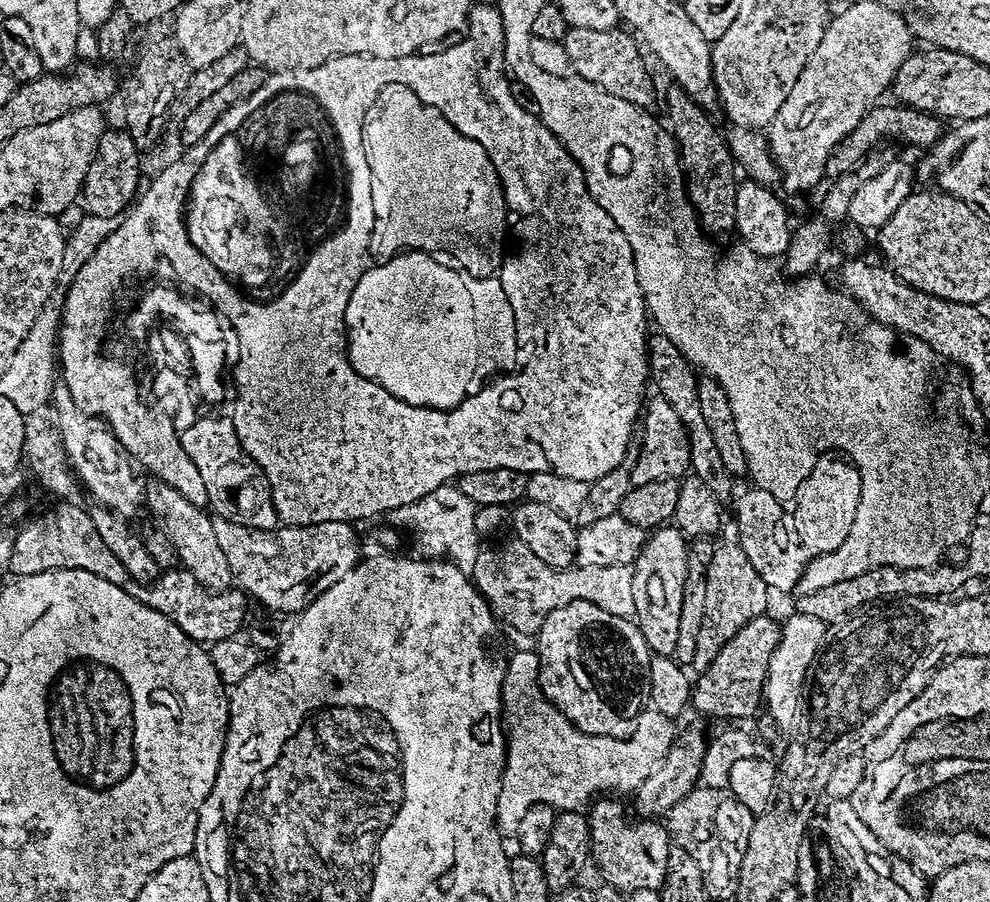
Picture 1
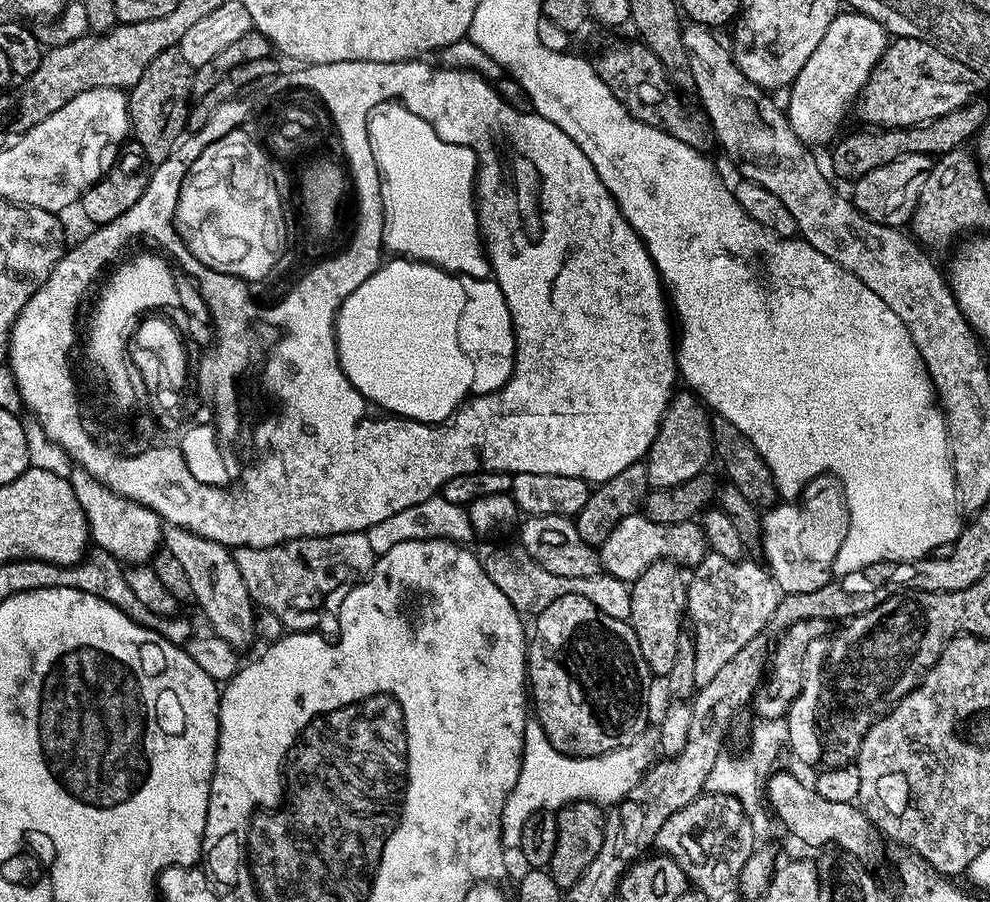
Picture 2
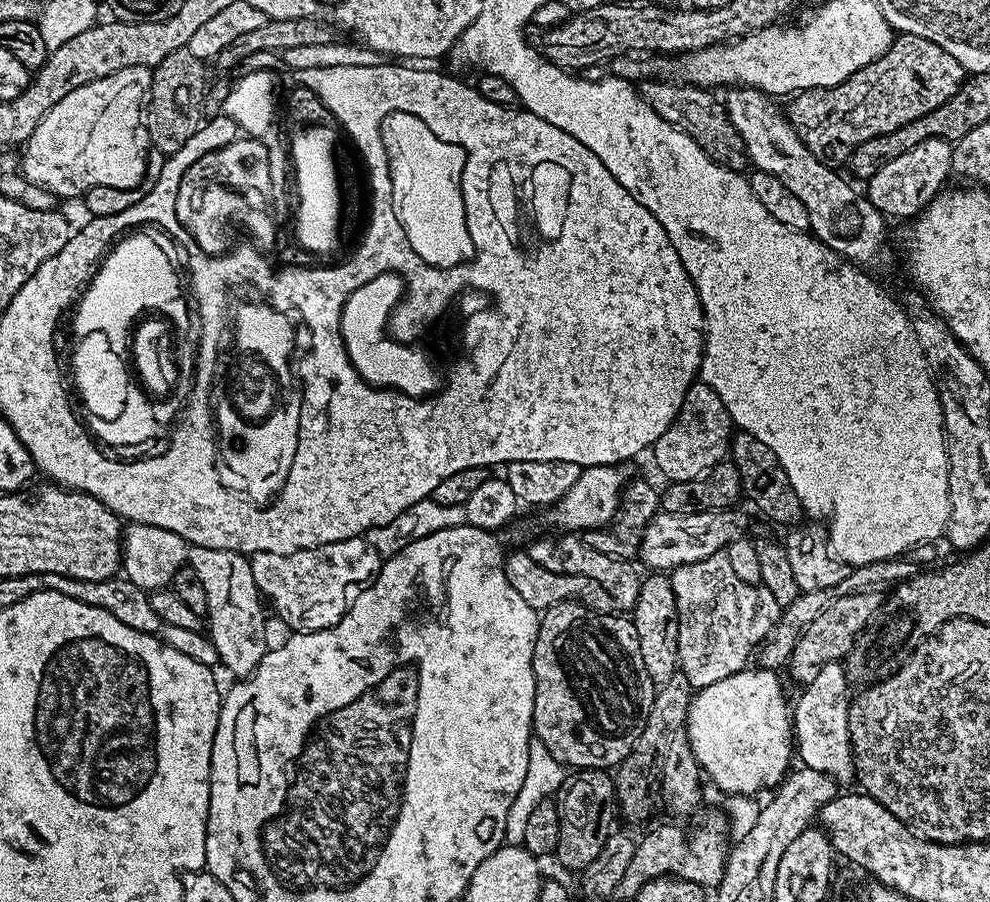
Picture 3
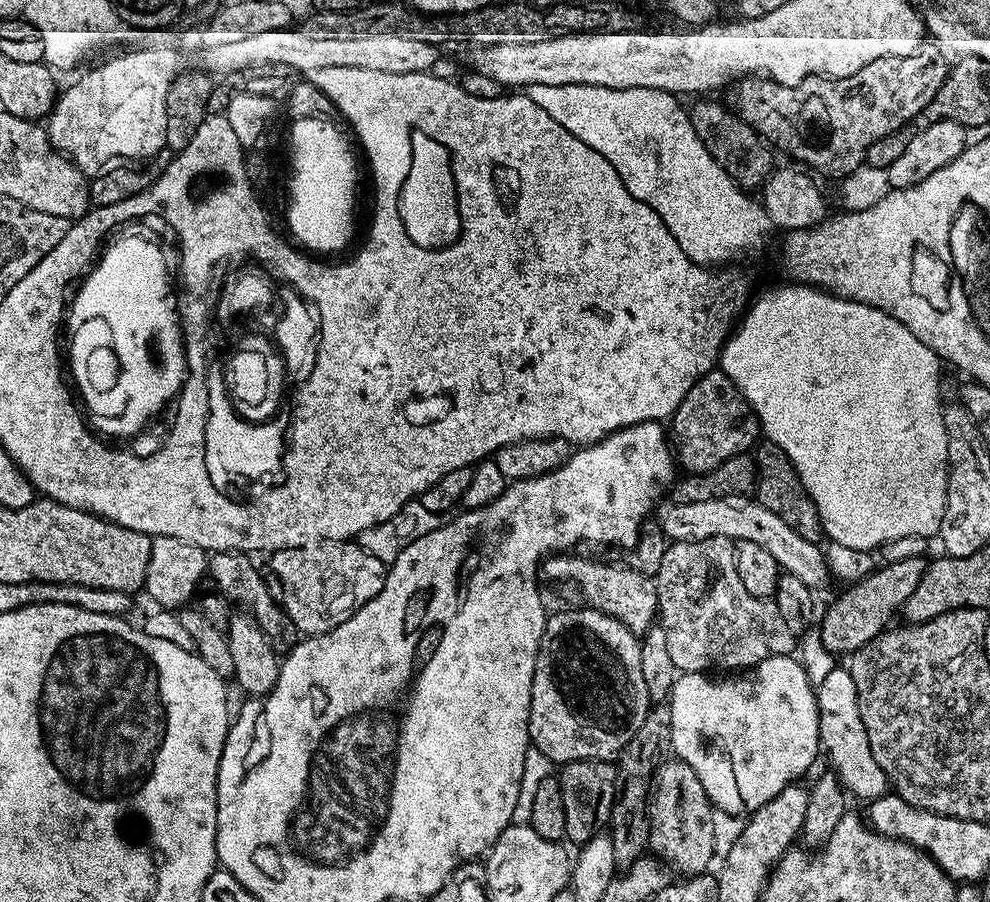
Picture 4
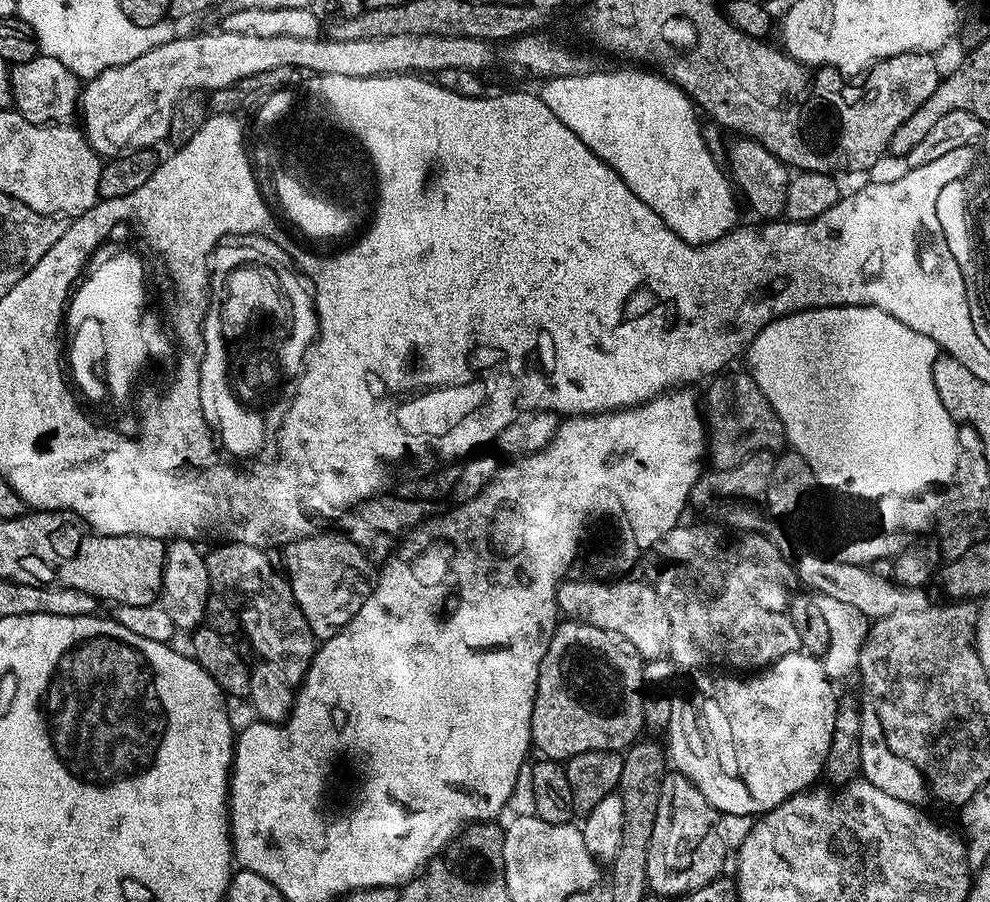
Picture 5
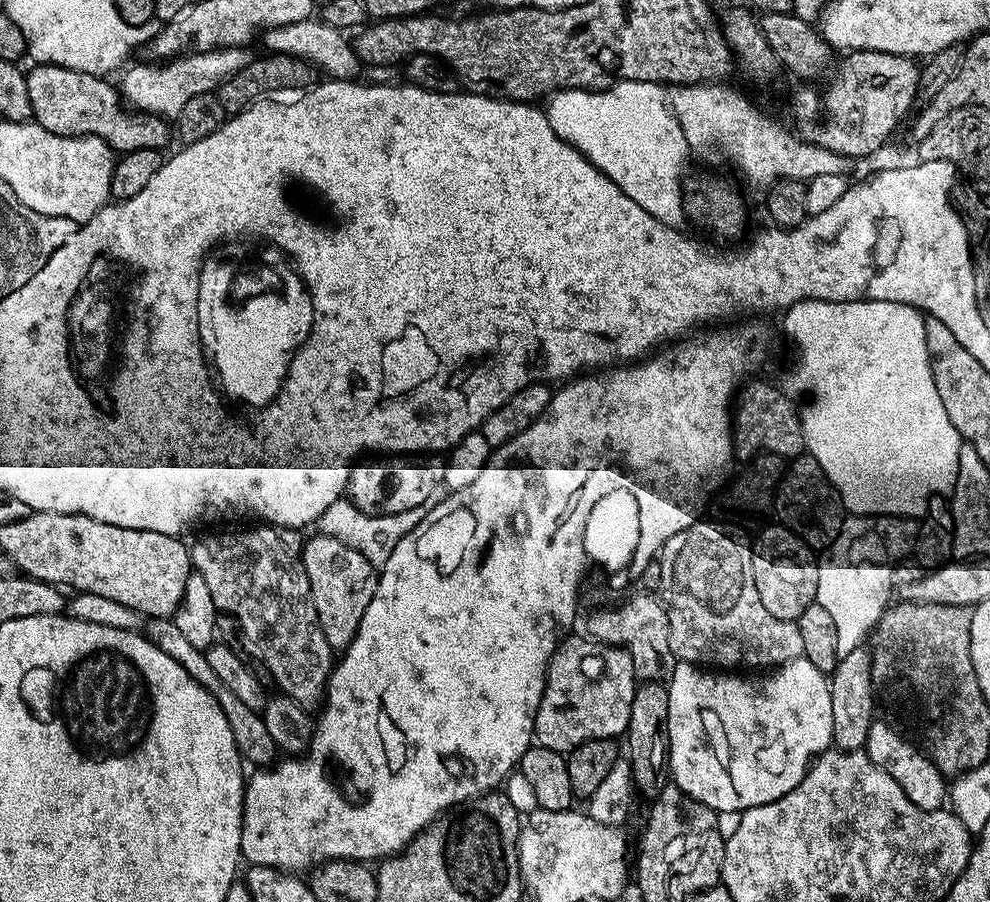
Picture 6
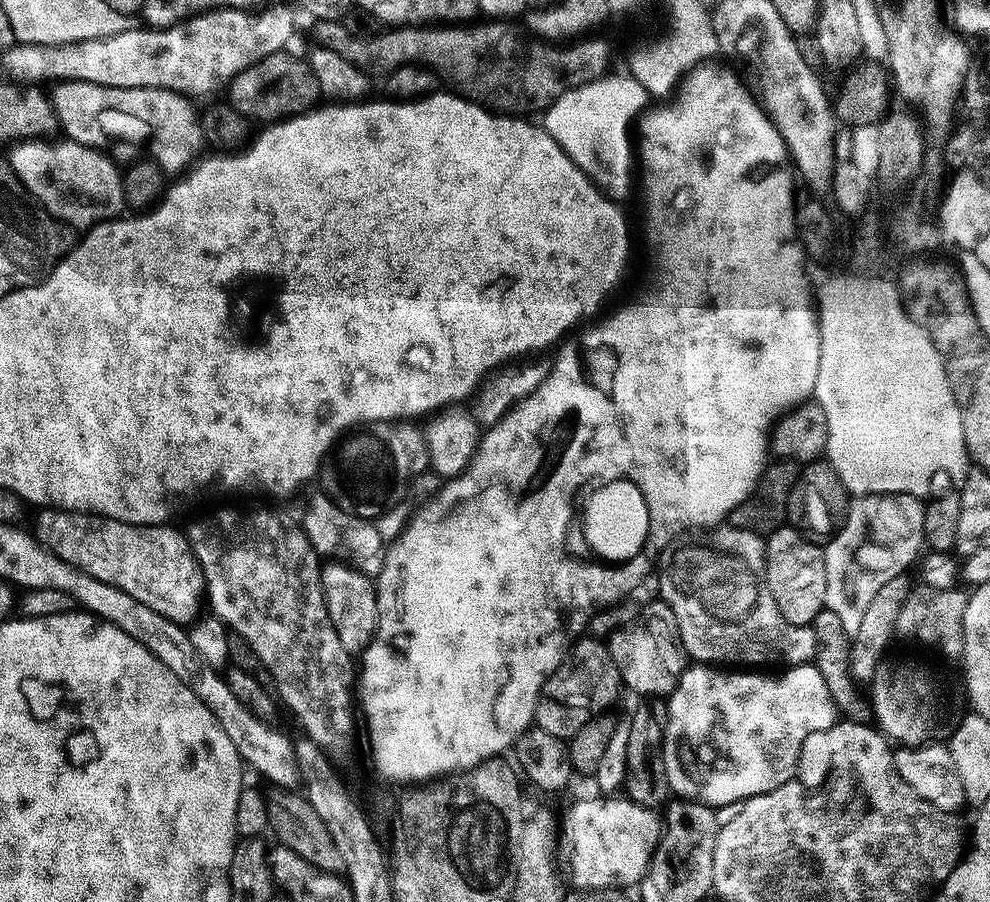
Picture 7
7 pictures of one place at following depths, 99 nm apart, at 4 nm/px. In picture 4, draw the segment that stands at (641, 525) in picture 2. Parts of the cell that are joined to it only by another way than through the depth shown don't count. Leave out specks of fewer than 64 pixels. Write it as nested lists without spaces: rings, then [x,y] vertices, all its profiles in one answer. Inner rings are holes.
[[[727,496],[726,498],[714,498],[706,502],[686,502],[685,504],[672,504],[669,512],[662,517],[662,527],[665,536],[669,541],[675,542],[694,542],[702,538],[730,538],[731,540],[745,540],[746,542],[755,542],[756,545],[762,546],[762,550],[770,553],[770,558],[774,558],[774,562],[787,575],[806,582],[806,586],[813,590],[819,590],[827,580],[830,580],[828,571],[828,562],[824,559],[824,548],[815,544],[815,539],[809,538],[801,534],[798,530],[794,530],[790,526],[786,526],[786,522],[782,522],[782,518],[778,518],[778,514],[774,514],[774,510],[766,510],[766,506],[762,506],[752,496]]]

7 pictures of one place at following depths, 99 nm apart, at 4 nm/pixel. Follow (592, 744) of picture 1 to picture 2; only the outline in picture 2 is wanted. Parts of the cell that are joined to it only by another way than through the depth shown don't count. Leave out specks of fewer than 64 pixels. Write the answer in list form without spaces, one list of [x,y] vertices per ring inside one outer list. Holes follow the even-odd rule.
[[[532,718],[527,721],[524,725],[524,749],[522,750],[522,766],[520,767],[520,773],[518,774],[518,782],[512,788],[512,793],[506,798],[506,802],[502,806],[502,814],[498,818],[498,823],[500,826],[500,843],[504,845],[505,849],[516,850],[519,849],[520,839],[522,838],[522,828],[526,825],[526,820],[534,815],[536,812],[547,812],[549,810],[559,810],[566,804],[572,804],[576,800],[591,800],[593,803],[601,806],[611,806],[619,803],[624,797],[630,794],[630,790],[634,790],[636,783],[644,777],[644,773],[648,771],[650,765],[653,763],[654,755],[652,756],[652,748],[654,752],[654,744],[648,741],[648,738],[641,738],[635,740],[630,746],[625,748],[615,748],[610,750],[606,754],[601,756],[567,756],[565,752],[559,752],[556,747],[550,742],[550,738],[546,738],[546,734],[542,730],[539,720]]]

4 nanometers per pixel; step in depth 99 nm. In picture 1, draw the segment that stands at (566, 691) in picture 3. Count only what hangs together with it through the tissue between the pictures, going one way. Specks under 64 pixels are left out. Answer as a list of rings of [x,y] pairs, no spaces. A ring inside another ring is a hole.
[[[575,600],[558,610],[554,610],[545,618],[534,643],[536,643],[534,651],[540,657],[540,689],[542,694],[568,719],[569,723],[587,736],[605,736],[606,738],[627,740],[636,728],[637,718],[646,708],[646,665],[649,663],[650,653],[639,627],[632,620],[623,620],[614,614],[606,614],[606,610],[602,610],[590,602]]]

